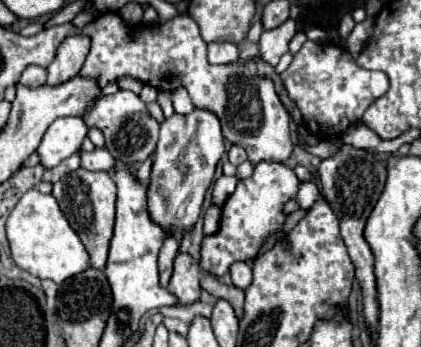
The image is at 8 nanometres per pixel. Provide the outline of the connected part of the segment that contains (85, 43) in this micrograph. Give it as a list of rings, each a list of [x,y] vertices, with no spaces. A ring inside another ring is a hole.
[[[84,35],[66,37],[56,53],[56,59],[52,61],[52,65],[48,65],[46,85],[56,87],[56,85],[62,85],[62,83],[70,81],[72,77],[76,77],[84,63],[84,57],[88,55],[88,49],[90,49],[88,37],[84,37]]]

